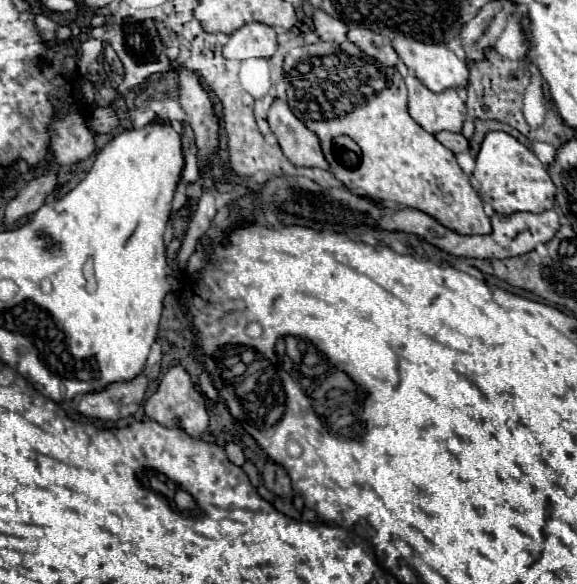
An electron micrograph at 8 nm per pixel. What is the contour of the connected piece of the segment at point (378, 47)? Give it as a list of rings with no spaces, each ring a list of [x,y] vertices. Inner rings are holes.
[[[350,29],[348,39],[358,45],[366,55],[374,57],[382,65],[396,65],[398,55],[390,45],[388,37],[382,37],[370,29]]]

